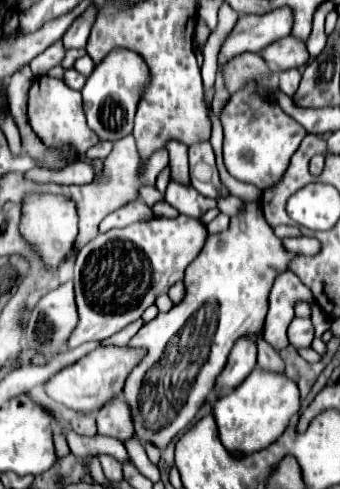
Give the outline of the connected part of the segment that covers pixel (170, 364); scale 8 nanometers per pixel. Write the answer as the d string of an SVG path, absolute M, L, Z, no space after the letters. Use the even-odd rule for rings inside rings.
M246 203L244 211L230 221L228 231L224 231L222 235L208 237L202 255L198 255L198 259L194 259L194 263L190 263L190 267L186 269L184 299L178 305L174 305L174 309L170 309L168 313L158 313L156 319L152 319L150 323L144 323L144 327L128 343L128 347L132 349L146 351L140 363L130 371L122 389L132 413L134 435L140 441L152 443L162 451L174 439L176 433L188 427L188 423L196 417L200 407L206 403L214 387L214 379L224 369L234 343L242 337L256 341L262 369L284 371L284 363L278 351L264 341L262 329L264 329L264 317L268 311L266 295L270 291L270 283L274 283L274 275L278 275L278 271L286 271L286 263L290 263L290 259L294 259L294 255L284 251L282 241L274 235L266 219L262 219L262 211L258 203Z

